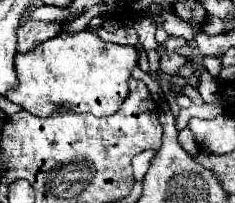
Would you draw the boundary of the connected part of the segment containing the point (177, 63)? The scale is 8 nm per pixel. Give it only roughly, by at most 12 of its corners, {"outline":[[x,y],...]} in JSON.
{"outline":[[162,46],[160,70],[168,76],[174,76],[180,66],[188,64],[184,56],[176,52],[166,52]]}

